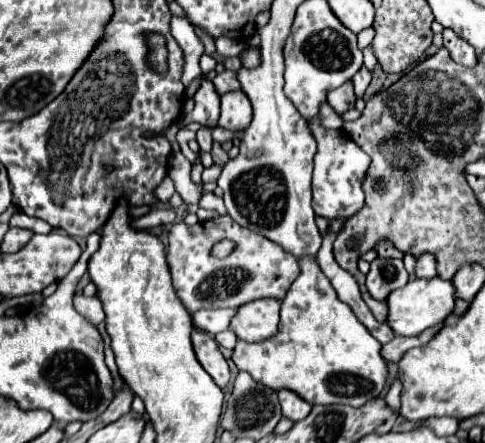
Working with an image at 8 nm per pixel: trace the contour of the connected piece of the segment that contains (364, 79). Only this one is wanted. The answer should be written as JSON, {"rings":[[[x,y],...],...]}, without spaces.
{"rings":[[[363,67],[363,71],[357,71],[357,73],[355,73],[353,85],[355,85],[355,95],[357,95],[359,99],[363,99],[365,89],[369,87],[369,83],[371,83],[371,75],[369,75],[369,71],[367,71],[365,67]]]}

